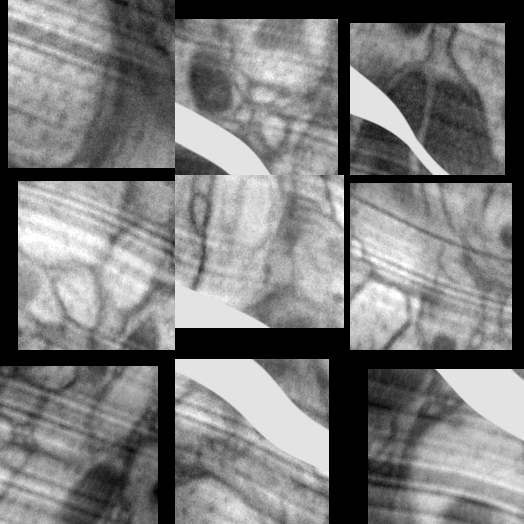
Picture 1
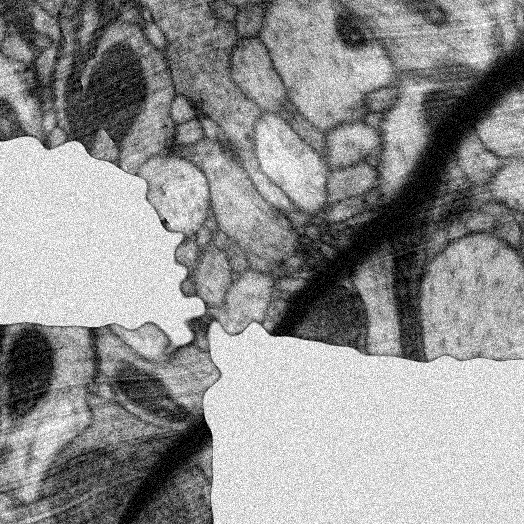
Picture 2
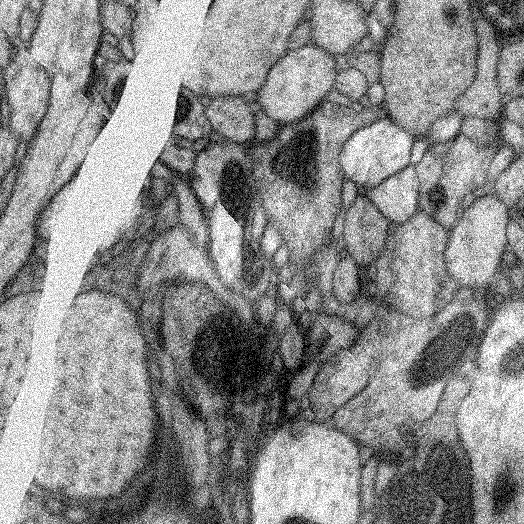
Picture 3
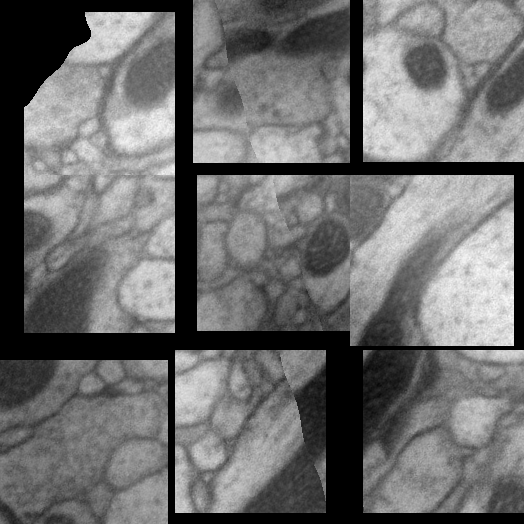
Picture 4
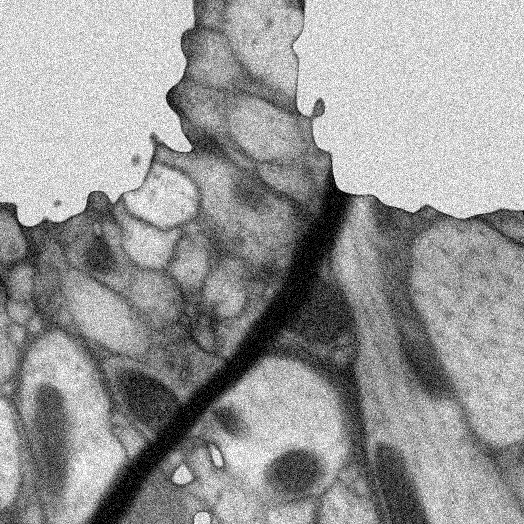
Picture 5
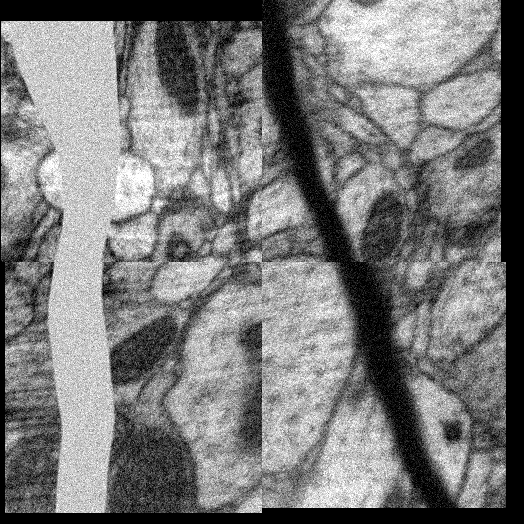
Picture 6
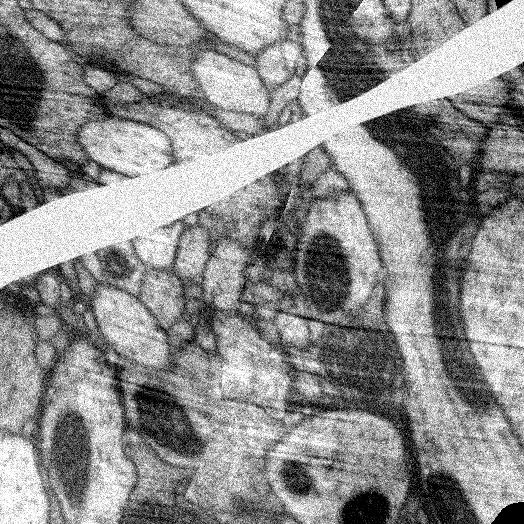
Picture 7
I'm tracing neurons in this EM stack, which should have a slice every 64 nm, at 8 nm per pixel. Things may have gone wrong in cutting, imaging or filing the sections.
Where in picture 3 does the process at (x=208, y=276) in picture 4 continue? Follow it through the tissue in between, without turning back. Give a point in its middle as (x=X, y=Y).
(x=363, y=229)

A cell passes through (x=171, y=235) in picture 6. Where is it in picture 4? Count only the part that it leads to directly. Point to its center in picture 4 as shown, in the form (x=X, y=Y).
(x=157, y=197)

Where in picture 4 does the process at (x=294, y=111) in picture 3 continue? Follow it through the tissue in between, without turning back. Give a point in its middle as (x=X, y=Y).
(x=191, y=398)

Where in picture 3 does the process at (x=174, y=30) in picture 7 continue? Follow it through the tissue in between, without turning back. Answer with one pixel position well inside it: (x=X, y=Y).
(x=338, y=20)

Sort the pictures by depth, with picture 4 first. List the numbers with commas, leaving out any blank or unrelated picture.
4, 2, 7, 5, 6, 1, 3

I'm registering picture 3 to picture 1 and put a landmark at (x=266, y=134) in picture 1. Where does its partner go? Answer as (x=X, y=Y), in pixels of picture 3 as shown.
(x=283, y=345)

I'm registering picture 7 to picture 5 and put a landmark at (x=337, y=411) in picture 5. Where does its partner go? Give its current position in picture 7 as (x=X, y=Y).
(x=394, y=450)

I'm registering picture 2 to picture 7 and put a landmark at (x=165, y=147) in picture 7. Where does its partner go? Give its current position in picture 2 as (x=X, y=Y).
(x=203, y=198)

